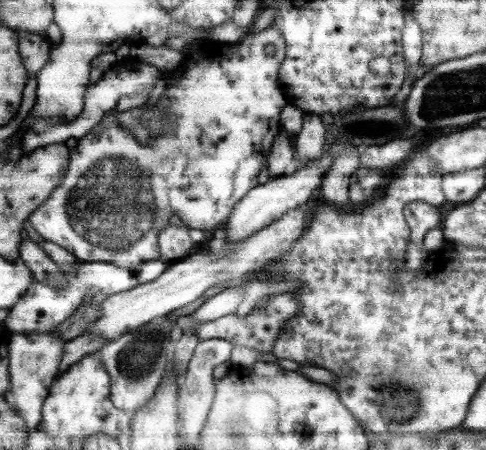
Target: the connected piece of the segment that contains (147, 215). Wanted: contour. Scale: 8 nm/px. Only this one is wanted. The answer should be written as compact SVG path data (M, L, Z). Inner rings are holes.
M272 24L265 30L261 30L261 32L248 34L239 43L232 44L229 48L225 46L223 41L202 40L200 43L201 45L197 52L190 52L190 54L185 55L184 62L175 71L171 74L165 74L166 79L171 79L172 85L171 87L166 87L161 99L155 106L168 114L166 116L168 120L167 126L173 124L173 130L169 134L151 138L151 142L147 146L141 146L135 136L131 134L131 131L125 130L123 132L121 128L124 127L121 127L115 119L106 117L104 122L98 124L88 136L78 139L75 148L69 149L70 167L64 175L62 183L54 189L47 201L30 214L29 222L45 241L59 244L67 252L71 252L76 260L81 263L109 263L119 268L137 269L142 264L149 262L149 260L155 260L155 258L161 256L162 251L159 248L158 236L165 228L169 227L169 216L171 214L177 214L189 228L198 228L211 234L229 220L235 206L245 198L248 192L259 185L257 176L259 176L259 172L263 168L268 168L268 158L271 154L272 144L280 131L280 112L287 105L285 96L283 96L284 91L278 87L279 67L286 57L285 39L277 30L277 26ZM269 44L275 47L276 51L273 55L265 53L265 47L269 46Z

